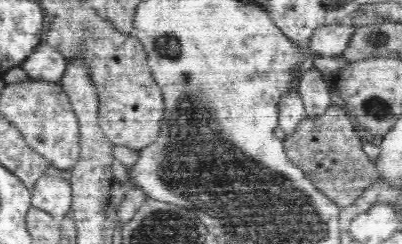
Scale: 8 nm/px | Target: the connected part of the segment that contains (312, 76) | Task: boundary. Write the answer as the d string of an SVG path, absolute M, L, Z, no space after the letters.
M312 66L303 72L299 83L299 95L309 119L321 117L332 105L328 84L323 80L323 74Z

